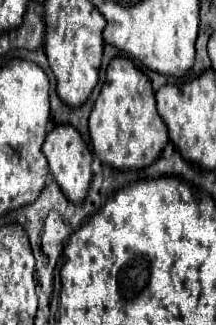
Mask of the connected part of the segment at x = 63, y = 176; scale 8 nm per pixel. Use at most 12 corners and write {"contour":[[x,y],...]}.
{"contour":[[59,125],[43,153],[71,203],[85,201],[93,153],[79,131]]}

